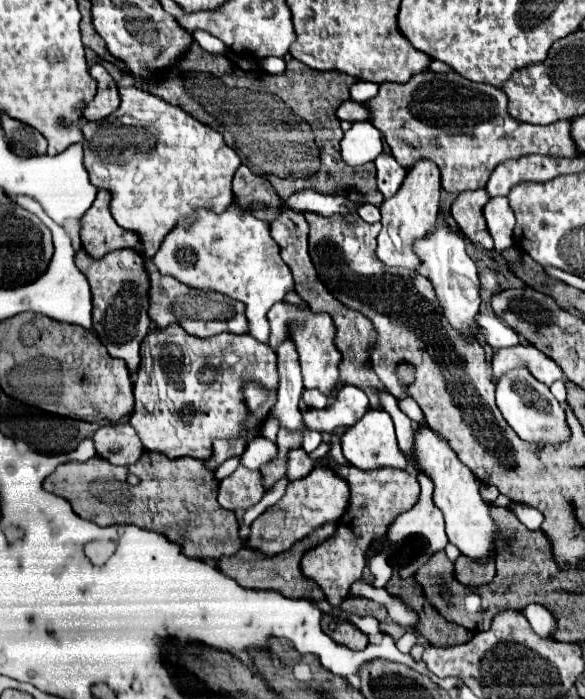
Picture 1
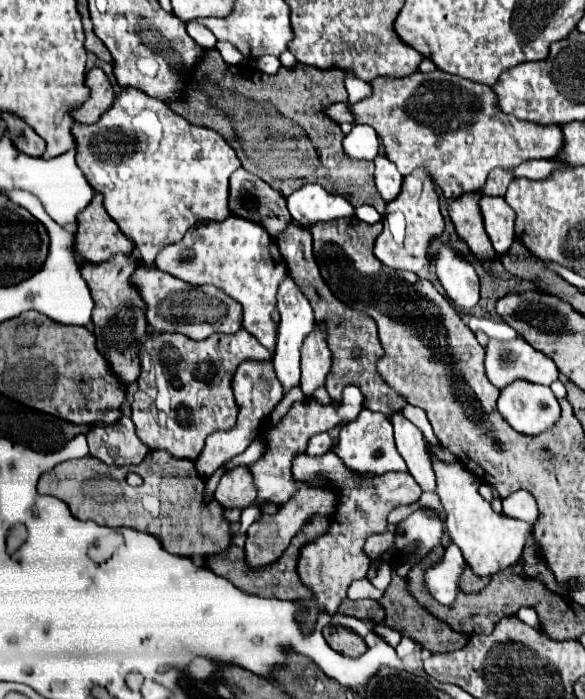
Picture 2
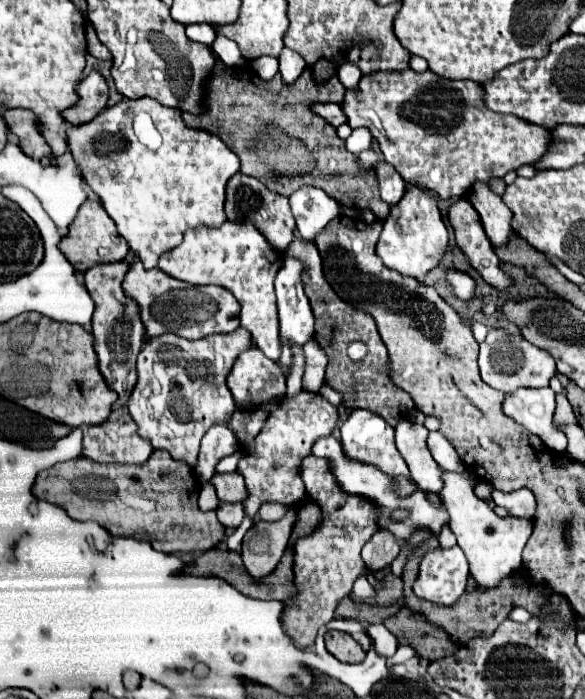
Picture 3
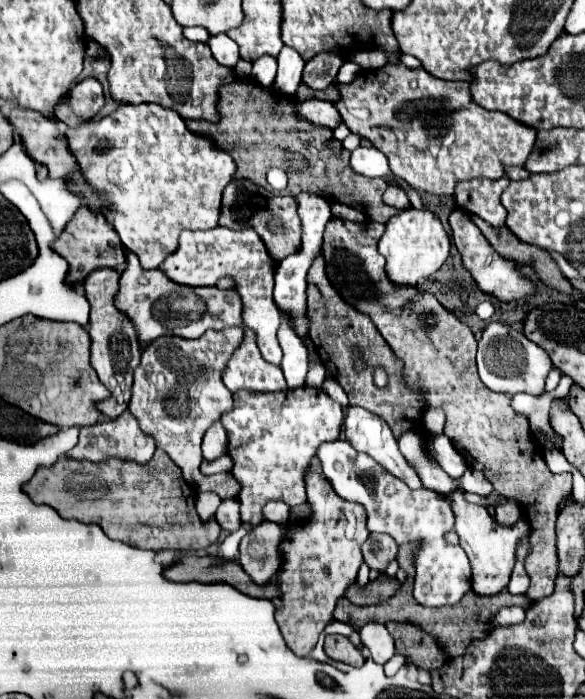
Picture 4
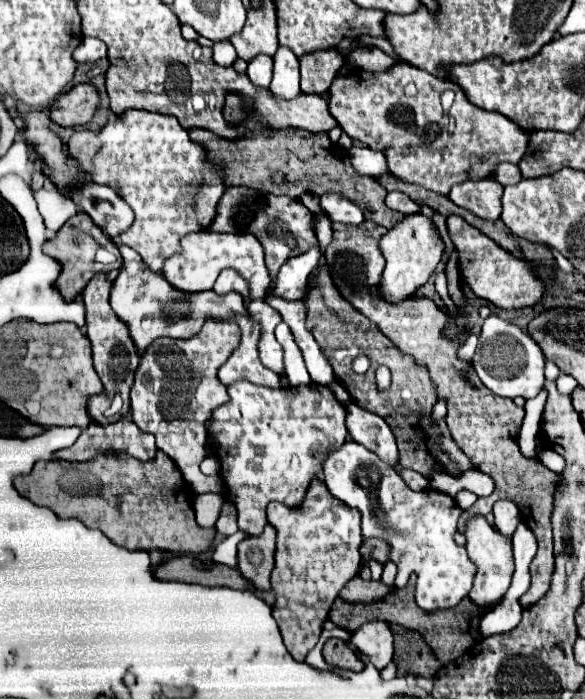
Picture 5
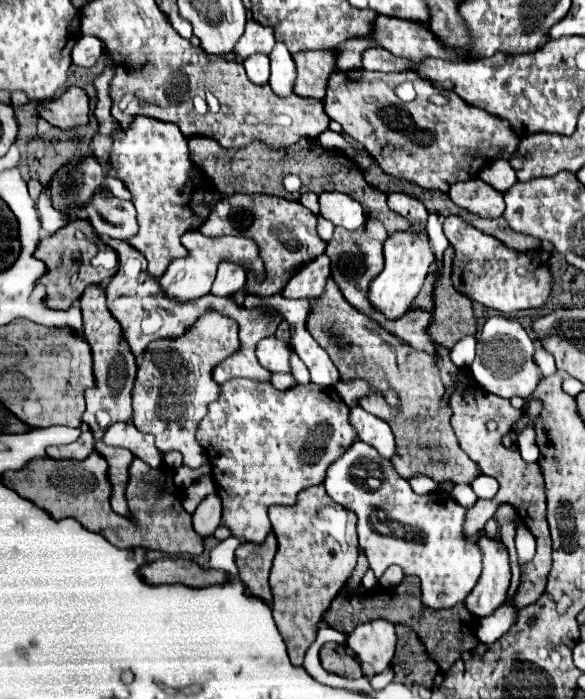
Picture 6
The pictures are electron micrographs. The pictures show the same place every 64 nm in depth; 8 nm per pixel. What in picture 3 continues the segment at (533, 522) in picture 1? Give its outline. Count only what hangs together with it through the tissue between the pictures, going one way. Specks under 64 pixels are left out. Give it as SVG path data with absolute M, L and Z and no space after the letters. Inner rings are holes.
M522 488L518 492L512 492L512 494L502 494L502 492L494 492L492 494L494 502L502 508L506 508L512 516L518 516L518 518L534 518L534 512L536 512L536 498L530 490Z

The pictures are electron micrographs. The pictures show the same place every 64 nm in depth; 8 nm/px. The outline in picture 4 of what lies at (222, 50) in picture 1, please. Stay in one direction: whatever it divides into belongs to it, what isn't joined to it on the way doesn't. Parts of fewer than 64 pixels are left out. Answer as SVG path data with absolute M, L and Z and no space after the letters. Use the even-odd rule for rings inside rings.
M190 26L190 28L184 28L184 36L192 42L208 42L210 38L210 32L206 32L206 28L198 28L198 26Z

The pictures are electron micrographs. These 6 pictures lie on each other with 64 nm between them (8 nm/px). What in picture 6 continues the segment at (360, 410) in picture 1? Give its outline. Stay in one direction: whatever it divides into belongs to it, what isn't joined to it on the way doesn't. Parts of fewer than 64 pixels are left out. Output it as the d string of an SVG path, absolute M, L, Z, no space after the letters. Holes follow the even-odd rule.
M236 378L222 384L222 396L210 404L208 414L198 426L198 440L206 448L212 464L212 480L216 492L222 498L222 524L244 542L264 542L272 532L268 520L268 506L284 504L292 506L298 494L314 484L320 484L326 476L326 468L350 446L352 428L348 424L348 410L334 398L332 388L318 390L316 384L294 386L288 390L276 390L272 384L254 382L248 378Z

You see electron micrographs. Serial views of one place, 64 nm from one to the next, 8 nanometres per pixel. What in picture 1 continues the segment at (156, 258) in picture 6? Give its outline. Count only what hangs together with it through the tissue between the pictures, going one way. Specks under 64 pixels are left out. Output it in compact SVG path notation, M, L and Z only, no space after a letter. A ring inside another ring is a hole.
M122 86L120 96L122 104L114 114L100 122L82 124L84 166L90 174L90 182L112 194L110 212L114 220L122 228L138 232L144 244L144 254L152 258L166 234L176 226L178 218L186 218L184 214L190 214L200 206L222 212L234 200L232 180L240 166L240 158L230 146L226 146L220 132L194 120L190 114L182 112L182 108L162 100L160 96L138 90L136 86Z

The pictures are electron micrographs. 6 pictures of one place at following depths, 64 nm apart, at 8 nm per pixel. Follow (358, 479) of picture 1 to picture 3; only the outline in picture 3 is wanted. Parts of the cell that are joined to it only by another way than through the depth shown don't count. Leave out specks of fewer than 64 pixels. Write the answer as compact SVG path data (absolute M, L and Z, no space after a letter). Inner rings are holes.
M306 456L300 464L300 476L306 484L306 492L314 496L322 508L322 528L298 540L294 546L294 580L298 594L292 598L294 606L286 610L284 624L298 646L312 646L318 628L334 618L338 602L350 594L354 580L368 572L360 550L380 528L374 524L374 506L370 500L342 492L330 472L330 460ZM398 476L396 480L398 480L398 496L410 496L410 492L418 490L418 486L406 476Z

